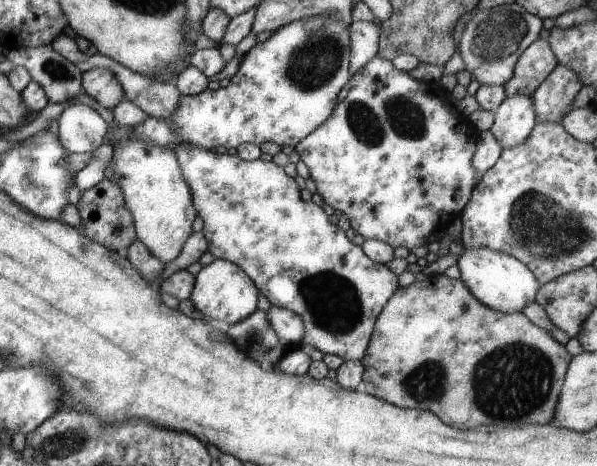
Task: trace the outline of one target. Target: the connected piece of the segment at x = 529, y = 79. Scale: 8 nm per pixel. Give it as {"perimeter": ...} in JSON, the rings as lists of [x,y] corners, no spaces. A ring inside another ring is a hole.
{"perimeter":[[[538,39],[526,49],[512,79],[504,83],[506,97],[532,96],[557,68],[557,55],[546,39]]]}

